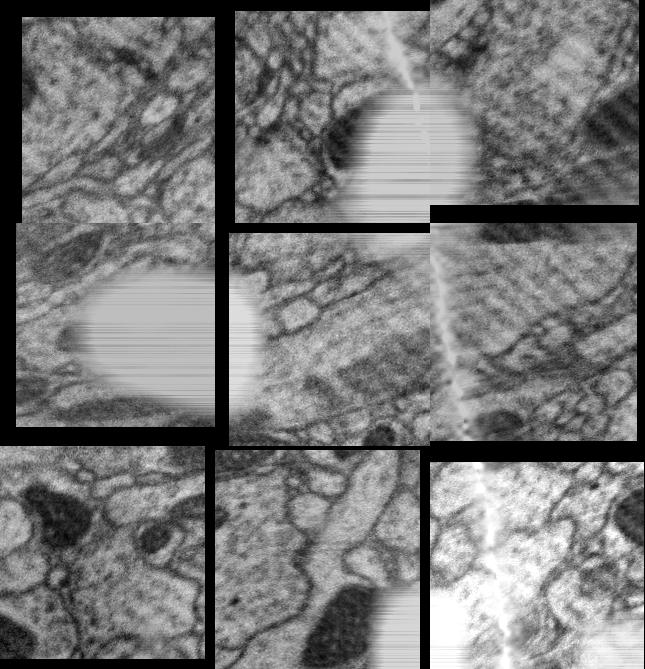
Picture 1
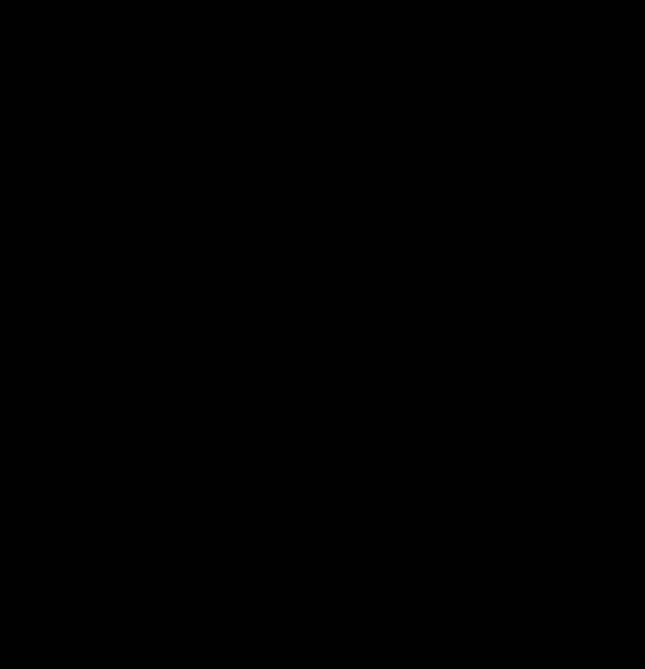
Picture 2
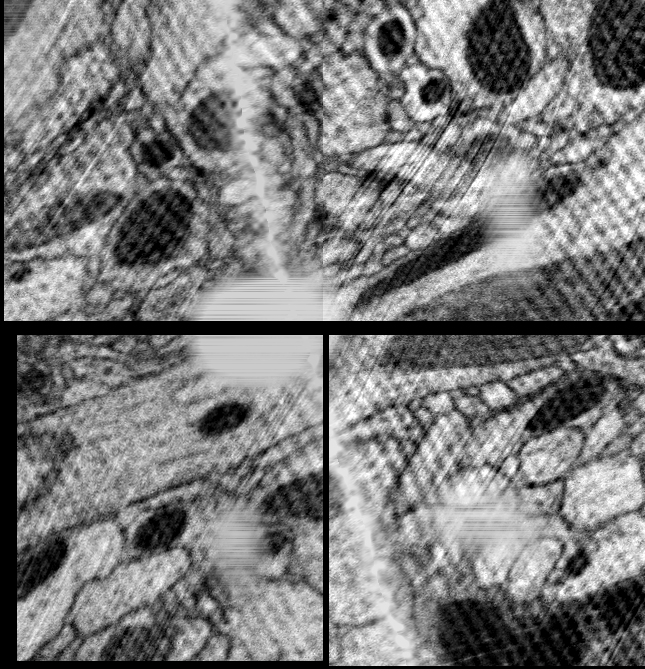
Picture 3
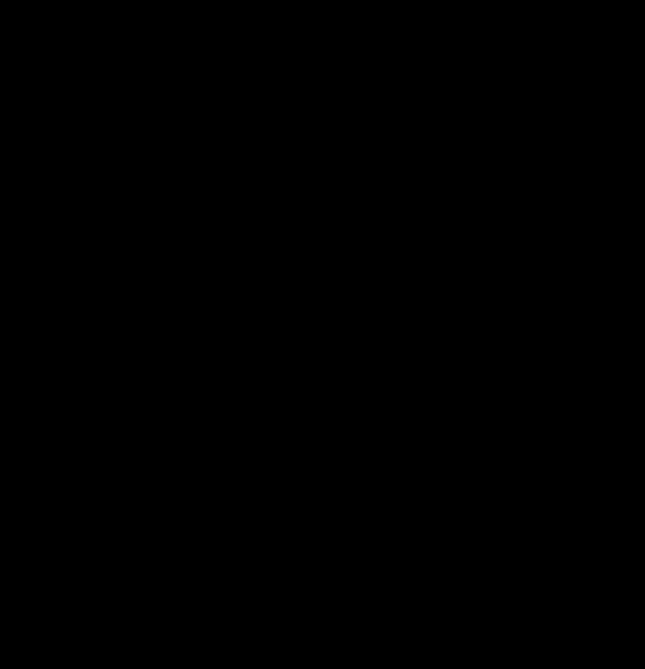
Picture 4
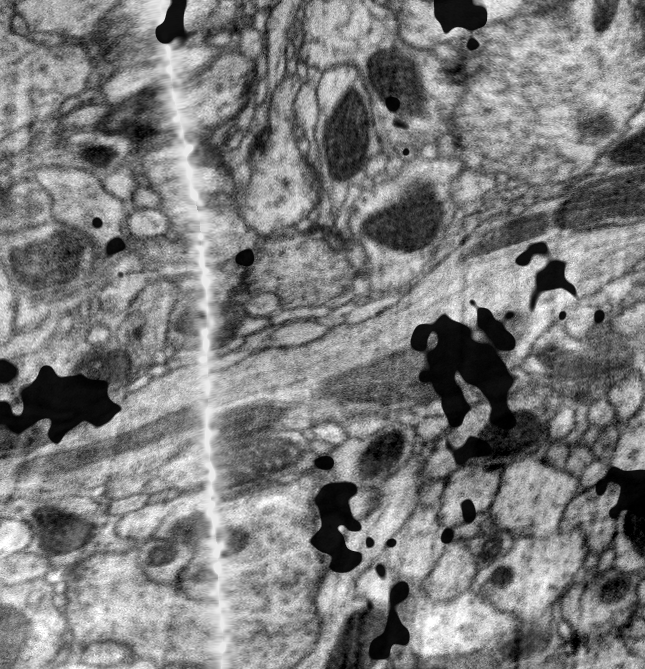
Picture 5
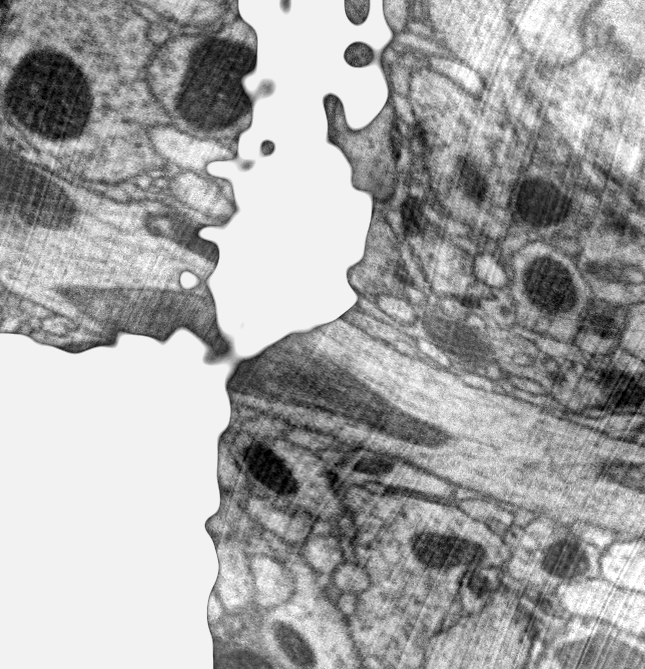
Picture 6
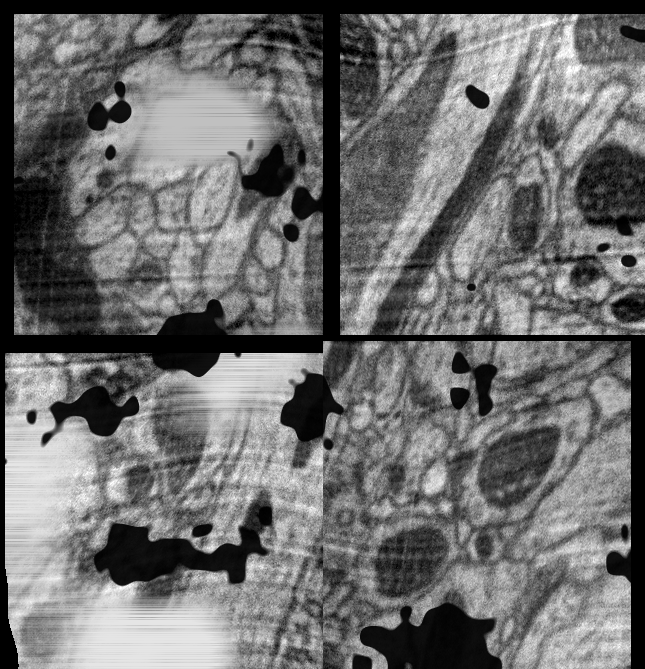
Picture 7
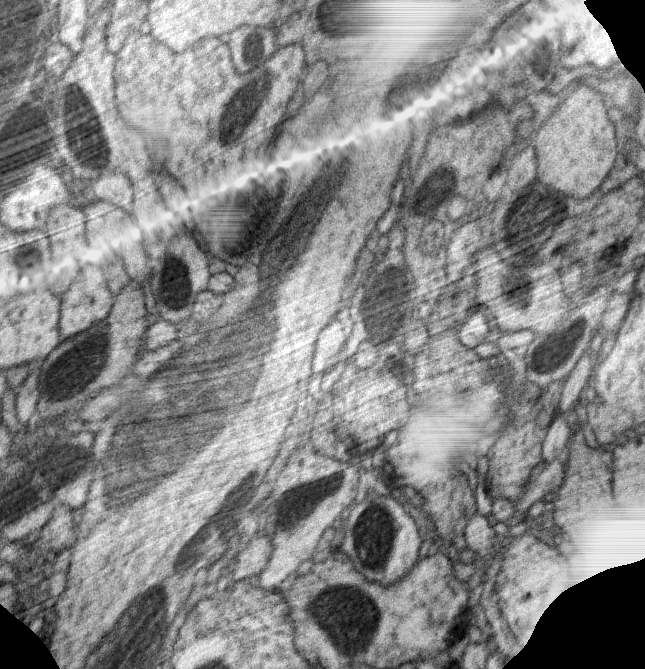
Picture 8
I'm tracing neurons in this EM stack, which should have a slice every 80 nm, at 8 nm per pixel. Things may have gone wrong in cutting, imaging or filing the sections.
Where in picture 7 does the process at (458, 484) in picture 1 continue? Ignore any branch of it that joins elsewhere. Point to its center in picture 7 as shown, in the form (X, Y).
(207, 205)

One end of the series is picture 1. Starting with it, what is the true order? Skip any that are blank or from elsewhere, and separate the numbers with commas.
1, 5, 8, 6, 3, 7

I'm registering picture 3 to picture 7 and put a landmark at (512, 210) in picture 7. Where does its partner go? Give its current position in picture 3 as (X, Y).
(495, 162)

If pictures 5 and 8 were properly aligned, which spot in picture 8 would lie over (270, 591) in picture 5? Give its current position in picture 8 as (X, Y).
(176, 119)

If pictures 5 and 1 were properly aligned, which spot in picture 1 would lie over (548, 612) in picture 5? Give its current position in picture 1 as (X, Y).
(536, 608)

